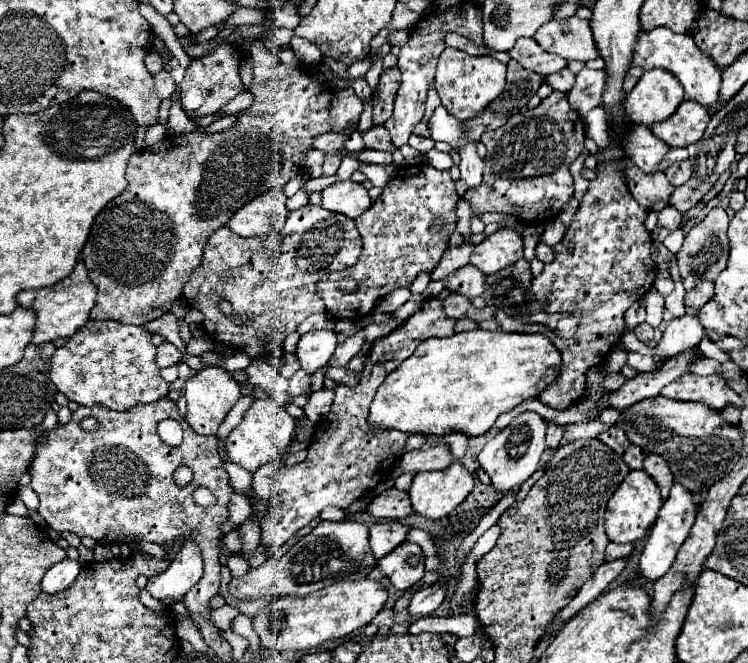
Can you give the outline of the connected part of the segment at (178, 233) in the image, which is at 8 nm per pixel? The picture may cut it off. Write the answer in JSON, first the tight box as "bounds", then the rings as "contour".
{"bounds":[83,40,333,326],"contour":[[[255,40],[253,42],[253,48],[251,48],[251,60],[253,60],[253,82],[249,86],[249,92],[253,94],[253,106],[255,106],[255,112],[253,108],[249,110],[243,110],[237,114],[237,124],[227,128],[227,130],[221,130],[217,134],[199,134],[199,132],[187,132],[187,134],[167,134],[161,142],[157,142],[153,148],[149,150],[141,150],[141,152],[135,152],[129,160],[129,166],[127,166],[127,190],[117,196],[113,202],[109,202],[101,214],[97,216],[95,224],[93,224],[93,230],[89,234],[89,240],[83,248],[83,262],[89,270],[89,278],[91,282],[97,286],[99,294],[97,294],[97,304],[91,312],[91,318],[93,320],[117,320],[117,322],[123,322],[123,324],[135,324],[135,326],[143,326],[151,320],[157,320],[159,316],[163,316],[165,312],[171,310],[171,304],[181,296],[181,288],[185,284],[185,280],[191,276],[191,272],[201,264],[201,256],[203,256],[203,248],[211,236],[211,232],[215,232],[217,228],[225,226],[231,216],[243,208],[247,202],[251,202],[255,196],[261,196],[263,192],[279,186],[283,188],[295,174],[299,174],[305,166],[303,166],[303,160],[305,160],[305,152],[307,150],[313,150],[313,138],[319,136],[319,134],[325,134],[331,130],[331,122],[329,122],[329,104],[333,100],[333,92],[331,92],[331,86],[321,82],[321,80],[315,80],[313,78],[313,70],[311,66],[307,64],[299,64],[297,68],[287,68],[279,62],[279,58],[265,48],[265,44],[261,40]]]}

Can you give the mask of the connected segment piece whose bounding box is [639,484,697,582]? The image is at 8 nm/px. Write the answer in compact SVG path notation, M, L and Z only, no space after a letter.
M673 484L671 496L663 504L663 508L661 508L661 512L657 516L657 522L651 528L649 540L647 540L647 544L643 548L643 554L641 554L641 560L639 560L641 578L645 578L647 582L655 582L655 580L659 580L661 576L665 576L669 572L669 568L671 568L683 540L687 540L687 536L691 532L691 526L695 522L695 514L697 514L697 506L693 502L693 494L687 492L681 484Z

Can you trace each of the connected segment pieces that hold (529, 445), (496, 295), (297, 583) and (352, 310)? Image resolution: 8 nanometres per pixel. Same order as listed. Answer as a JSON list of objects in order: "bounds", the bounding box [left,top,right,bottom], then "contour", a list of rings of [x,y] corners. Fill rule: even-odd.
[{"bounds":[479,412,547,494],"contour":[[[525,412],[517,416],[511,426],[507,426],[503,432],[499,432],[493,440],[485,444],[485,448],[479,452],[479,464],[489,474],[497,492],[507,494],[511,490],[517,490],[531,474],[535,474],[541,454],[545,450],[545,430],[547,422],[539,414]]]},{"bounds":[483,258,567,336],"contour":[[[521,258],[513,266],[507,266],[507,268],[503,268],[503,270],[499,270],[499,272],[495,272],[495,274],[491,274],[491,276],[485,278],[483,300],[487,302],[487,306],[499,308],[507,316],[517,318],[523,324],[545,324],[551,330],[557,330],[557,326],[559,326],[559,336],[561,336],[561,332],[567,334],[567,330],[561,330],[563,328],[561,320],[565,320],[567,316],[559,314],[559,318],[555,318],[555,316],[547,314],[547,318],[545,318],[545,312],[539,308],[539,304],[535,302],[535,294],[531,292],[531,280],[533,280],[533,276],[531,276],[531,270],[529,270],[529,262],[525,258]]]},{"bounds":[229,518,377,600],"contour":[[[345,518],[341,522],[319,522],[311,534],[301,538],[281,560],[267,560],[259,568],[249,570],[243,578],[233,578],[229,594],[237,600],[257,600],[263,596],[307,596],[339,580],[367,578],[377,566],[369,546],[369,526]]]},{"bounds":[317,162,459,320],"contour":[[[425,162],[399,168],[397,176],[385,186],[381,198],[355,220],[363,240],[363,250],[357,264],[341,272],[329,272],[317,284],[317,292],[321,294],[327,312],[335,320],[363,320],[373,312],[377,300],[385,298],[395,288],[409,288],[417,274],[433,272],[443,252],[449,248],[451,234],[455,232],[457,204],[459,196],[449,170],[435,170]],[[437,216],[443,216],[447,226],[441,234],[433,236],[429,232],[429,224]],[[343,278],[355,278],[359,282],[359,290],[353,294],[339,292],[337,282]]]}]

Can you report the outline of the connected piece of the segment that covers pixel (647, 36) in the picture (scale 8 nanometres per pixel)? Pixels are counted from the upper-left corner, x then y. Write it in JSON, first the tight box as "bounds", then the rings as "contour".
{"bounds":[633,28,721,106],"contour":[[[655,28],[651,32],[641,32],[635,46],[633,66],[641,66],[643,70],[651,70],[651,68],[671,70],[671,74],[675,74],[677,80],[683,84],[685,94],[703,106],[715,104],[719,100],[721,70],[715,66],[715,62],[707,54],[703,54],[697,48],[691,36],[671,32],[669,28]]]}

